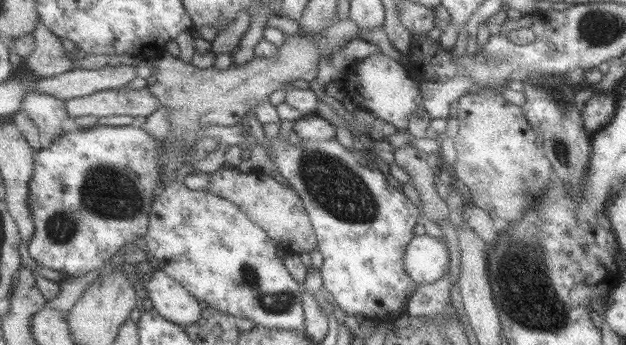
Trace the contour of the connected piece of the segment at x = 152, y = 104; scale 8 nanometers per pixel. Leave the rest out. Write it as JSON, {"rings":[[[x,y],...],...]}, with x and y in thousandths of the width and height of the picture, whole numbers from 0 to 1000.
{"rings":[[[235,255],[160,264],[150,275],[110,290],[107,299],[109,325],[115,336],[113,354],[141,333],[158,345],[179,333],[211,333],[214,342],[228,336],[236,345],[260,307],[254,281]]]}

